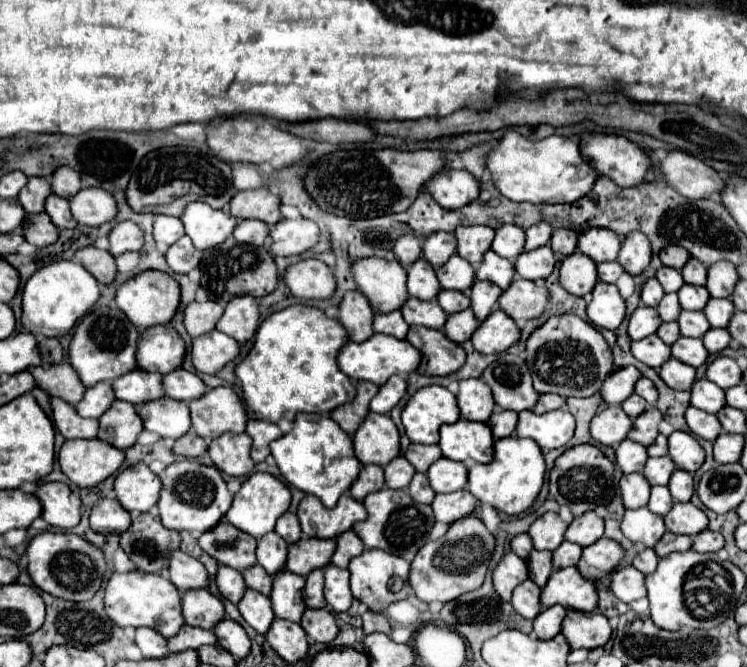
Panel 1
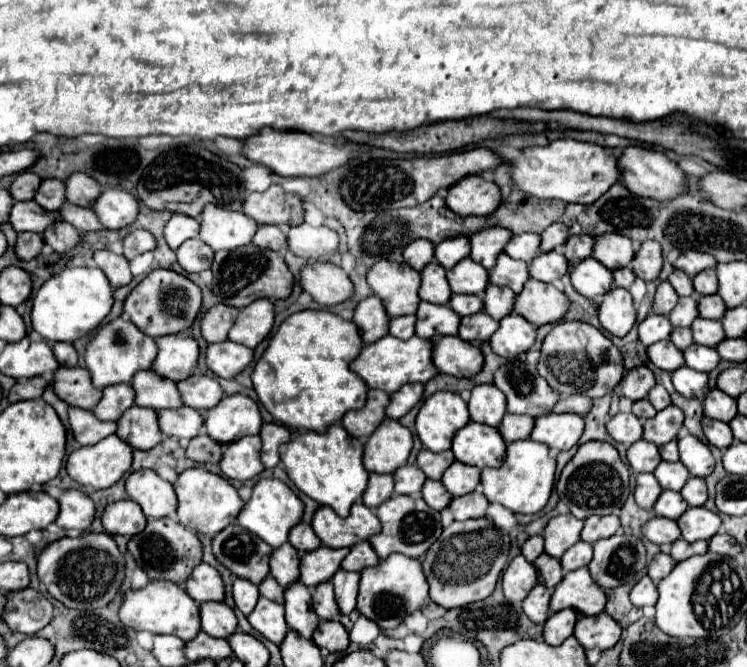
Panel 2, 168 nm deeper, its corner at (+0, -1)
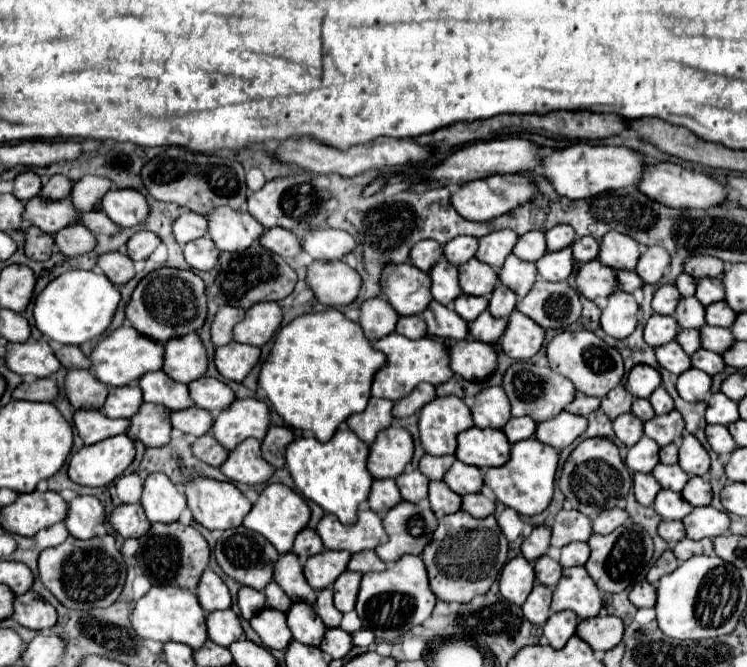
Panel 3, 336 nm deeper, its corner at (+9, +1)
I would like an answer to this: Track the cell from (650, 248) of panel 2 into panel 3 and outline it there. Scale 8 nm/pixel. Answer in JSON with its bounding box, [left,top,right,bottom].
[637,247,671,283]

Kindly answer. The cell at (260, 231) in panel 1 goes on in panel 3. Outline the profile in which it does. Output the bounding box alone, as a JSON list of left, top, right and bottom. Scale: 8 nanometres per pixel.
[259,227,301,257]

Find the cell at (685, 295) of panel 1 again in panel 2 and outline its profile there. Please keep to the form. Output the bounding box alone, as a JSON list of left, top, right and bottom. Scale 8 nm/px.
[698,295,726,319]

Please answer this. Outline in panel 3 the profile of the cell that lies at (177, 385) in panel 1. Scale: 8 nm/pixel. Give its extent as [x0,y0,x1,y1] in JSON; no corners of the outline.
[189,377,235,413]

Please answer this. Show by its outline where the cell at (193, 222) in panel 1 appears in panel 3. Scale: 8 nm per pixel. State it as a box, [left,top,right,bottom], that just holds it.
[207,207,265,251]

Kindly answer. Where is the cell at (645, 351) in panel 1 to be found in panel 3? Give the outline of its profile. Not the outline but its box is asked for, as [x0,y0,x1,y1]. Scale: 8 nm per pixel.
[655,341,691,375]

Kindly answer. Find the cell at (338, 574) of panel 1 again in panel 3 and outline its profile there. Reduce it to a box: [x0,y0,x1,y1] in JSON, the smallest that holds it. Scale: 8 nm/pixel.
[333,571,361,613]

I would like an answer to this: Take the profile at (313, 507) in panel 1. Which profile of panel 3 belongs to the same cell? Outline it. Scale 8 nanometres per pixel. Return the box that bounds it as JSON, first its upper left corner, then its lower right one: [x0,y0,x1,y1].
[317,509,389,553]

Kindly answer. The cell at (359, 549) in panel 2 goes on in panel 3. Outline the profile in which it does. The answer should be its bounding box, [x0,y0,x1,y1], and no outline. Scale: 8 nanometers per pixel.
[349,551,387,573]

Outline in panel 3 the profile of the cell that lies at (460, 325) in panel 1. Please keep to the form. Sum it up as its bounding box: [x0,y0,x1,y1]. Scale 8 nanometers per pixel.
[469,311,507,343]

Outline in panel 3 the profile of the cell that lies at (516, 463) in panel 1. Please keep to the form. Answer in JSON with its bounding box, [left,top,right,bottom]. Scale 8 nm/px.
[485,437,559,515]

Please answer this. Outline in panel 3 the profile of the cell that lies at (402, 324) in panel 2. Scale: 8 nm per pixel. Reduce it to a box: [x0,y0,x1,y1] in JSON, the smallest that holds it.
[395,315,427,339]

